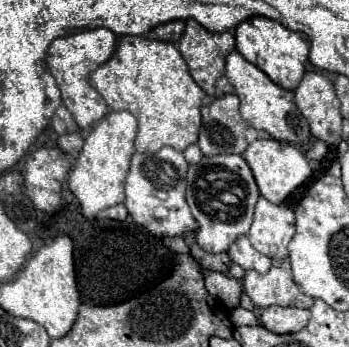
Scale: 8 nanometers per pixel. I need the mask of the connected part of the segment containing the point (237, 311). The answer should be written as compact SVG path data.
M235 307L233 311L231 311L231 323L233 325L257 325L259 323L259 319L255 317L255 313L253 311L247 311L247 309L243 309L243 307Z

